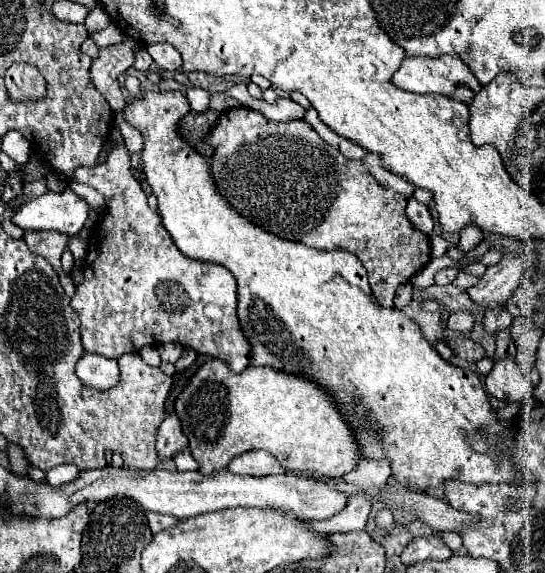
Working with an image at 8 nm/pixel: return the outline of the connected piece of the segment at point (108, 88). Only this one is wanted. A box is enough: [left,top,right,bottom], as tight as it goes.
[89,37,135,111]

